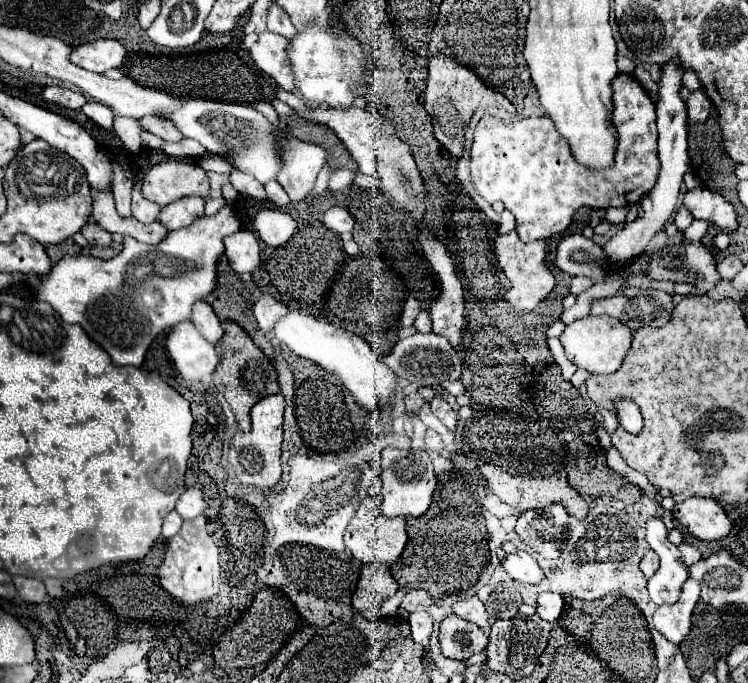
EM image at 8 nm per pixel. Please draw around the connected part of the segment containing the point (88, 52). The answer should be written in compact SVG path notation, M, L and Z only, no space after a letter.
M100 38L96 42L80 44L72 50L70 60L84 70L104 74L106 70L120 68L126 60L126 48L118 40Z

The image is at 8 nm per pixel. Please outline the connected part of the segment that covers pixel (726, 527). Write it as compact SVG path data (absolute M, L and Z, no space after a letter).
M692 498L676 504L672 514L692 536L700 540L724 540L732 530L732 522L724 508L710 498Z

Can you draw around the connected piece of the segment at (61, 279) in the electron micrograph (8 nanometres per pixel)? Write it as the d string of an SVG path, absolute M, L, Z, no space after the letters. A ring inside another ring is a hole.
M224 206L216 216L202 216L200 220L194 220L194 222L192 222L190 226L186 226L186 228L168 232L168 236L166 236L158 246L142 244L142 242L134 240L132 236L124 236L122 252L120 252L118 256L110 258L110 260L86 258L86 256L64 256L64 258L50 270L50 274L42 276L42 282L40 282L40 286L36 288L34 294L36 294L36 300L42 300L42 302L52 304L52 308L56 310L56 314L58 314L62 320L66 320L68 324L80 324L80 326L88 332L88 336L90 336L94 342L98 342L98 344L110 354L110 358L114 360L116 366L128 366L128 364L130 364L130 366L142 366L144 356L146 356L146 350L150 348L152 340L154 340L160 332L170 330L170 328L174 328L176 324L180 324L180 322L184 322L184 320L190 320L190 316L192 316L192 304L196 304L196 300L202 300L202 298L206 298L208 294L214 292L214 288L216 288L216 284L218 284L218 260L220 260L222 254L224 254L222 238L228 236L228 234L234 234L234 232L238 232L238 230L240 230L240 220L238 220L238 216L234 214L234 210L232 210L230 206Z

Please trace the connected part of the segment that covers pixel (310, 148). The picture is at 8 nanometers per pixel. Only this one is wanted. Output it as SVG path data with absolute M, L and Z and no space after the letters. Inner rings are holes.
M290 136L288 146L282 152L282 158L284 158L284 168L280 170L280 176L276 174L274 180L284 188L292 204L304 202L308 194L314 190L316 176L326 164L328 152L320 146ZM304 184L308 184L308 190L304 190Z

